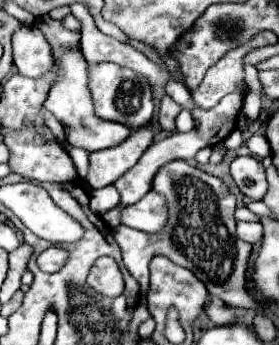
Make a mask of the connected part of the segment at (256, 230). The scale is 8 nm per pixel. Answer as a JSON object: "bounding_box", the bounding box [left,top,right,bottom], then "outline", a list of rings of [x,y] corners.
{"bounding_box":[237,221,263,243],"outline":[[[237,221],[237,237],[247,243],[257,243],[263,235],[263,227],[257,221]]]}

